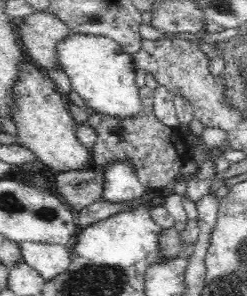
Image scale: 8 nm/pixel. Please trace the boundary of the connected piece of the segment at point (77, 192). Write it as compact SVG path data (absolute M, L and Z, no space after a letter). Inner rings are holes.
M95 167L55 174L52 186L59 198L76 213L103 200L104 178L101 170Z

